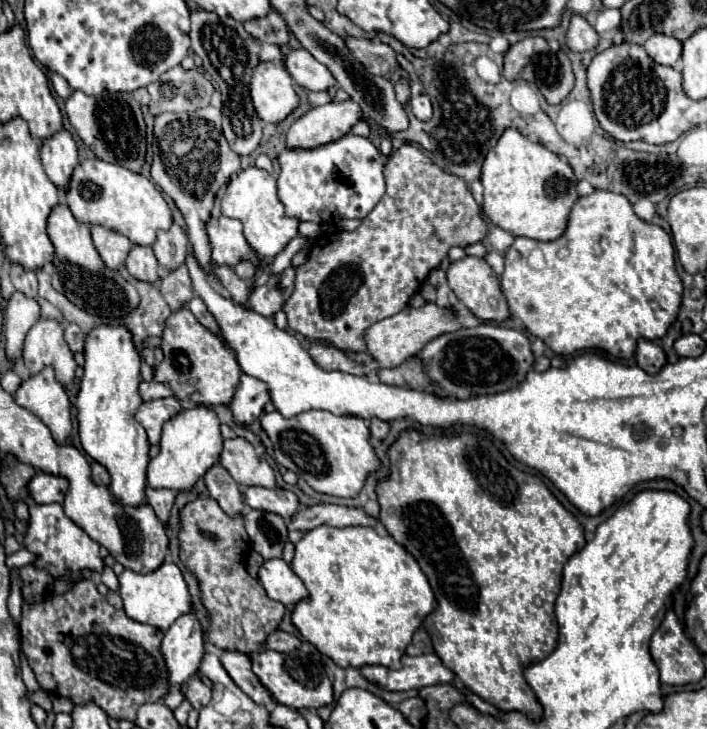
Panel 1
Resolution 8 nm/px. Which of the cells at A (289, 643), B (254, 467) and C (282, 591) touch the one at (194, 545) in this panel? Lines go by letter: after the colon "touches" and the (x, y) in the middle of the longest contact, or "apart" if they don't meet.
A: touches (267, 635)
B: apart
C: touches (269, 596)

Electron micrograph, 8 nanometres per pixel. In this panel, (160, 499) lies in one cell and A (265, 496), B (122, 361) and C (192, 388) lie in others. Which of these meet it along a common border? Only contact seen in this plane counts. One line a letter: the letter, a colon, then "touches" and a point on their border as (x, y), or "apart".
A: apart
B: touches (145, 494)
C: apart

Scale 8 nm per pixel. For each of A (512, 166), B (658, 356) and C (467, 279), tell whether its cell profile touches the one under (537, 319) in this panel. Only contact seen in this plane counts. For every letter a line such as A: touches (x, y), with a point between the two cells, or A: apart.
A: touches (556, 238)
B: touches (638, 342)
C: touches (505, 298)

